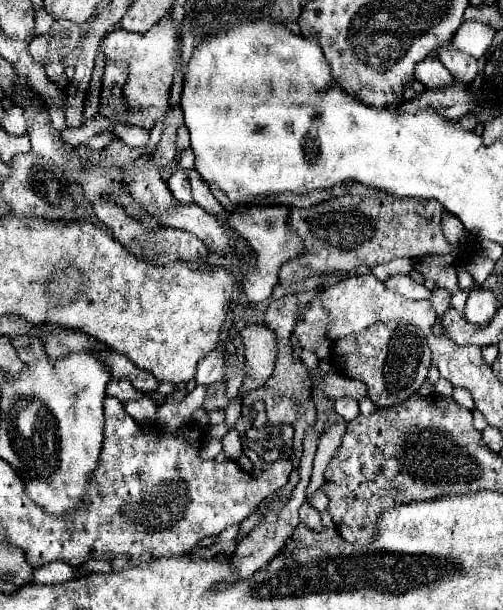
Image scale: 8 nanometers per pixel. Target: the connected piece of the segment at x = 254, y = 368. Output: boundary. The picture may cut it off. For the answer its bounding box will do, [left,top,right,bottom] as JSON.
[241,323,277,385]

